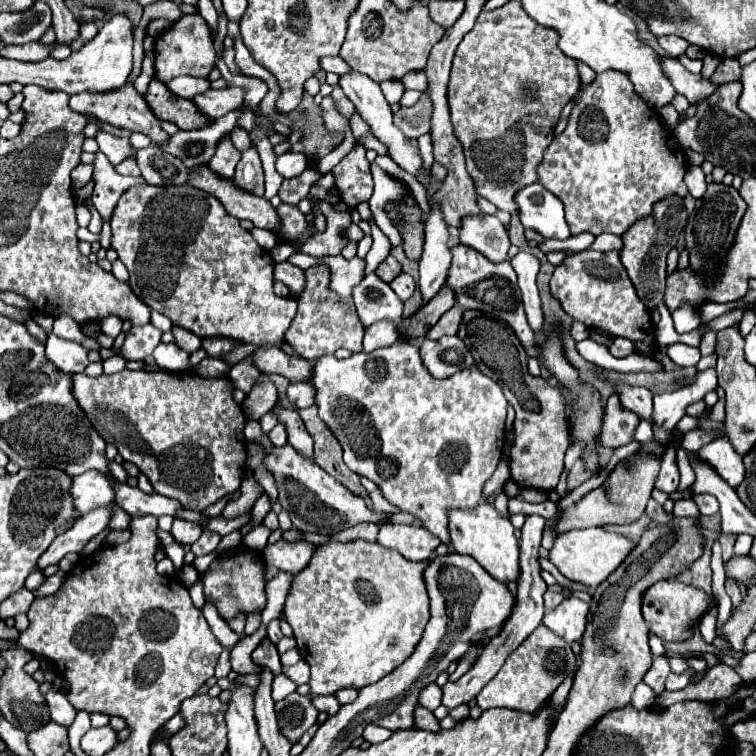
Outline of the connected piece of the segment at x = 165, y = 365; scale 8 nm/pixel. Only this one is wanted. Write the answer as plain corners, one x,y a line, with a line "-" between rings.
159,343
153,351
153,357
155,357
157,365
165,371
181,373
187,369
189,355
177,343

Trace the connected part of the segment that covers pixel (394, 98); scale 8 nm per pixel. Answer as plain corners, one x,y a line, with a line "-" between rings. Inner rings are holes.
383,81
380,83
382,93
384,94
387,102
392,105
399,103
402,95
405,92
404,86
400,81

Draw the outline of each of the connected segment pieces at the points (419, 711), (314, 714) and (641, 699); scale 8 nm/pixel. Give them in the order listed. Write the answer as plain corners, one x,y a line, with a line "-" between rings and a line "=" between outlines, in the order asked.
415,707
415,727
417,729
425,729
425,731
439,731
439,721
435,719
435,715
431,711
427,711
425,707
=
291,693
283,701
277,701
275,713
277,713
281,733
291,743
297,741
305,731
309,731
319,717
319,711
313,707
311,699
299,693
=
637,687
637,691
633,692
633,695
631,697
631,705
635,707
635,709
649,709
649,707
653,706
655,704
656,695
654,693
651,693
649,691
649,687

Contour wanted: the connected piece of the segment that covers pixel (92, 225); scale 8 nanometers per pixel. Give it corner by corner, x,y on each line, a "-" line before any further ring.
88,198
84,204
87,205
87,207
89,207
89,210
91,211
91,215
92,215
91,221
89,223
89,227
87,227
87,229
89,229
91,233
101,233
102,219
98,211
92,205
91,198

